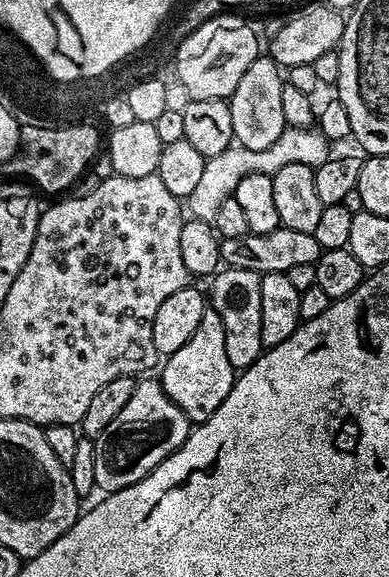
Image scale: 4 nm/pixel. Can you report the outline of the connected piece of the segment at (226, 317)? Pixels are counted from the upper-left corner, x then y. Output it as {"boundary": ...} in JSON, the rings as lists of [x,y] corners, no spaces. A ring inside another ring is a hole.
{"boundary":[[[221,267],[211,277],[212,296],[210,292],[210,308],[222,318],[222,326],[226,330],[226,358],[230,358],[233,369],[243,370],[251,366],[265,351],[262,342],[262,290],[260,289],[261,273],[241,268]]]}

